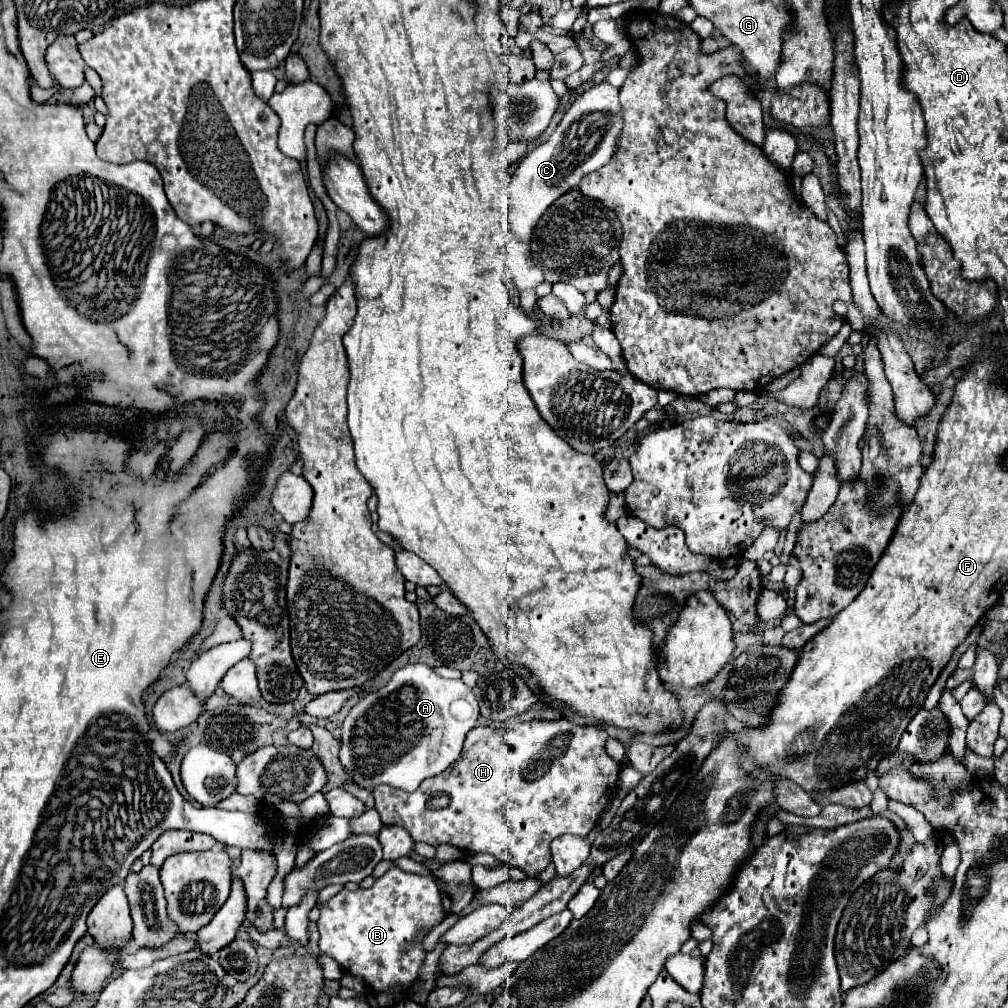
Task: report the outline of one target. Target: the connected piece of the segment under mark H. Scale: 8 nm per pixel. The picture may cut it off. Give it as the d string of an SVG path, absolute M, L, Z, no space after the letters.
M568 719L508 723L506 729L476 725L466 735L460 759L444 773L422 781L414 793L404 793L388 785L378 785L374 789L376 811L384 823L378 833L384 859L396 861L410 855L414 851L414 841L424 841L434 847L450 843L466 853L490 853L498 861L522 869L530 877L538 875L552 861L552 839L566 833L588 835L596 827L606 805L614 799L620 765L608 757L604 749L606 739L608 733L602 727L578 727Z

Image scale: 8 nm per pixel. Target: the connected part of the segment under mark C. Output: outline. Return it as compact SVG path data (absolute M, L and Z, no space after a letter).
M598 83L578 95L548 141L534 147L524 157L524 161L518 163L518 169L510 179L510 211L504 219L504 235L508 271L520 291L536 289L544 281L544 273L534 265L530 253L530 241L536 223L558 197L576 189L586 173L592 173L608 163L616 151L620 129L622 113L618 103L618 89L608 83Z

